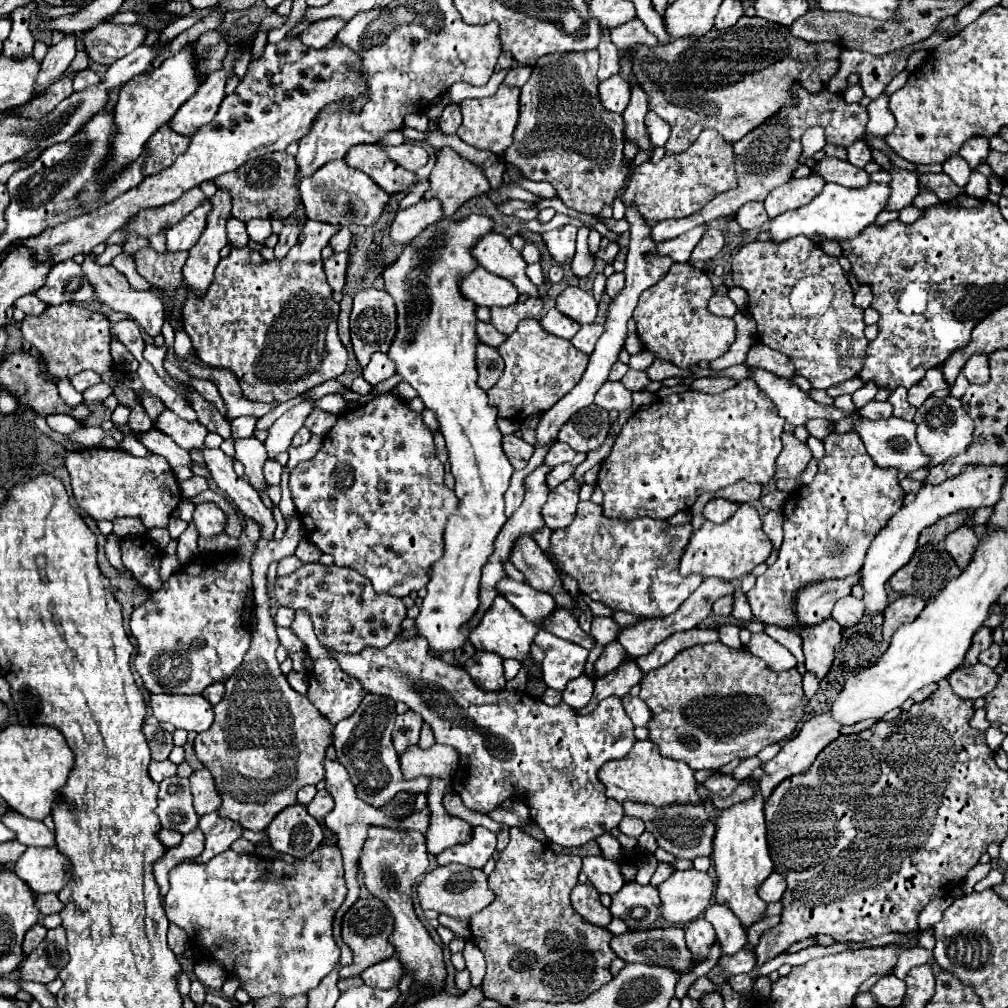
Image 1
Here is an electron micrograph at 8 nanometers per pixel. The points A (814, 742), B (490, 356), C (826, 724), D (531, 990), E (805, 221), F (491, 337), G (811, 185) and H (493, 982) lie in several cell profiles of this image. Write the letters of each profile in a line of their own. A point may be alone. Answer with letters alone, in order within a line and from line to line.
A C
B
D H
E
F
G

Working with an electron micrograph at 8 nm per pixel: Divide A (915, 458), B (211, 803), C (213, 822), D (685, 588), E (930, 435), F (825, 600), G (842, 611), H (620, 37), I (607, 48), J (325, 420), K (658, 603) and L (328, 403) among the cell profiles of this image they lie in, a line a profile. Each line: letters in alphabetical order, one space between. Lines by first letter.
A
B
C
D K
E
F
G
H
I
J
L

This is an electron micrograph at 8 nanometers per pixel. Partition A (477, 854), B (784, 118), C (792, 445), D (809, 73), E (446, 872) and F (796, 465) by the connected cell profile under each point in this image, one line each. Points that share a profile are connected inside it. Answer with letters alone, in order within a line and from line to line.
A
B
C F
D
E

